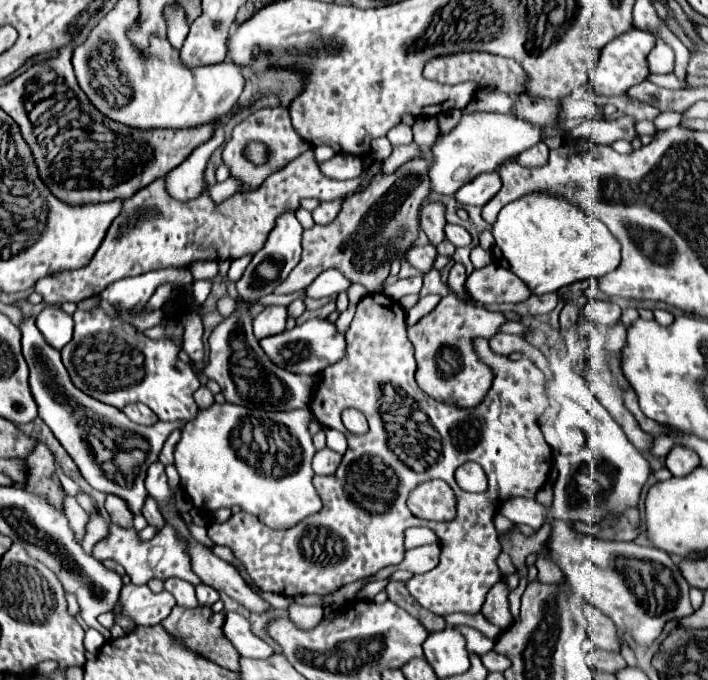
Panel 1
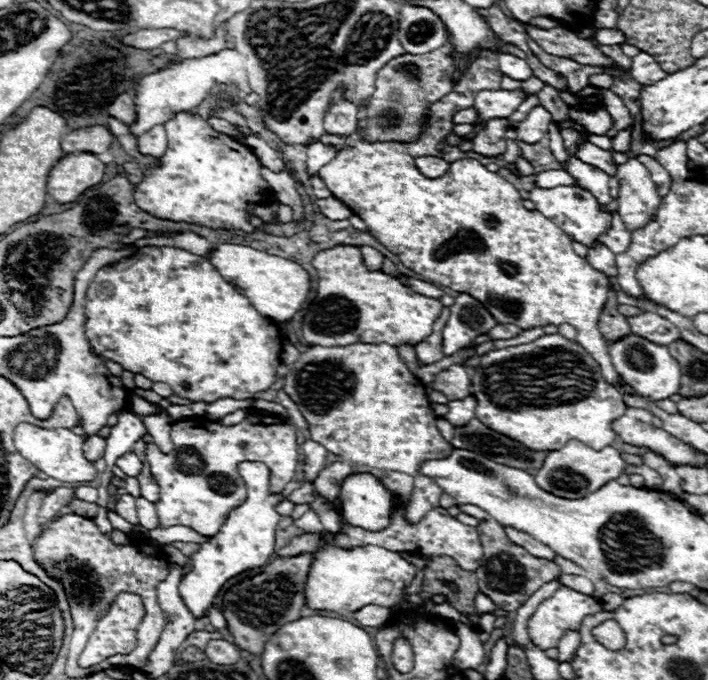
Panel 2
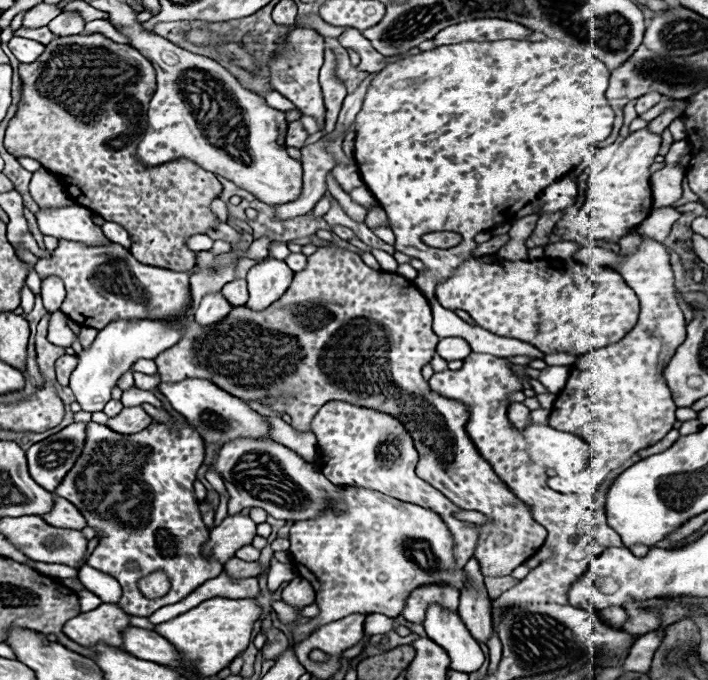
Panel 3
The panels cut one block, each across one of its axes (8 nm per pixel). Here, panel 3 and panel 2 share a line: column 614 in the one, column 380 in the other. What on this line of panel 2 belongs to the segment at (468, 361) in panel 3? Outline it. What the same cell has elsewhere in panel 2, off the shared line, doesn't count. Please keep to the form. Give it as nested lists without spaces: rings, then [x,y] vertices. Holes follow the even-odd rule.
[[[444,508],[430,510],[426,518],[414,526],[410,526],[404,520],[404,510],[398,510],[392,516],[392,522],[384,532],[364,532],[362,528],[344,526],[344,534],[338,534],[334,542],[334,546],[340,546],[340,548],[356,548],[356,546],[366,546],[366,544],[382,546],[394,552],[402,552],[402,550],[418,552],[422,556],[452,556],[460,564],[460,568],[468,568],[468,570],[476,570],[482,560],[482,544],[480,544],[478,530],[474,526],[466,526],[458,522],[456,518],[448,516]]]

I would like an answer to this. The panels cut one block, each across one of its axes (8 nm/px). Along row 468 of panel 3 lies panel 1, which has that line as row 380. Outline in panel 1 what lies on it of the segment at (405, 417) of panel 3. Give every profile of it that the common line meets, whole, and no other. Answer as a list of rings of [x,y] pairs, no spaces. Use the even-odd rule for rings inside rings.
[[[454,294],[444,296],[428,316],[424,316],[418,324],[408,326],[408,338],[416,350],[418,386],[438,402],[466,408],[478,406],[492,386],[494,372],[476,354],[474,338],[490,340],[498,334],[504,322],[506,318],[496,310],[460,300]]]

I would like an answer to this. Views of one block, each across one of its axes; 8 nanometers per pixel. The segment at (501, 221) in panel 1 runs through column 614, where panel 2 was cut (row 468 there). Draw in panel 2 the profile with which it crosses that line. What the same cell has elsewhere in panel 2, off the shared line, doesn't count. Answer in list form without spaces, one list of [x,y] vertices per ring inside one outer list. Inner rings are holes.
[[[244,462],[240,464],[240,476],[244,478],[246,488],[248,488],[248,500],[240,508],[234,508],[228,514],[228,520],[224,522],[220,532],[210,538],[210,542],[200,544],[200,552],[196,552],[190,558],[190,570],[178,586],[184,604],[196,618],[200,618],[204,610],[212,606],[214,596],[220,592],[226,580],[230,580],[232,576],[244,570],[266,566],[268,560],[274,556],[274,534],[280,520],[280,514],[274,510],[274,506],[284,498],[282,494],[278,496],[270,494],[268,490],[270,472],[266,464]]]

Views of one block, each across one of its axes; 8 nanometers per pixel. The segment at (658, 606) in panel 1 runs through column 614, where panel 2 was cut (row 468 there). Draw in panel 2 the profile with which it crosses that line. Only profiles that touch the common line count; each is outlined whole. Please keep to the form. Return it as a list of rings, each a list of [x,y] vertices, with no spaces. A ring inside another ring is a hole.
[[[570,440],[562,450],[550,452],[546,456],[544,466],[540,468],[540,472],[534,478],[536,478],[536,484],[540,484],[540,488],[544,488],[556,496],[580,498],[580,496],[588,496],[588,494],[596,492],[606,482],[616,480],[624,472],[624,468],[626,468],[626,462],[622,460],[622,456],[616,448],[606,446],[602,450],[594,450],[582,442]]]

